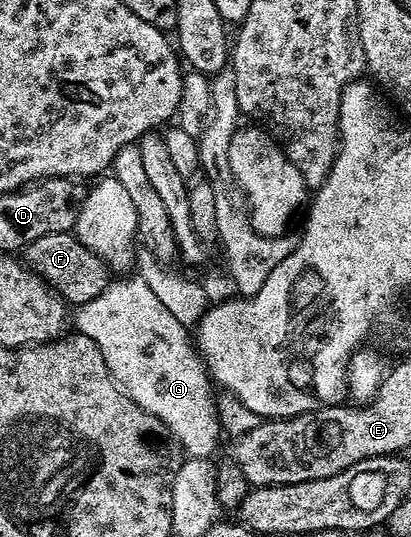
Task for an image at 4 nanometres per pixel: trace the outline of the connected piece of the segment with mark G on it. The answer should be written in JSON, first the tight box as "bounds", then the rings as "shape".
{"bounds":[72,277,220,458],"shape":[[[118,277],[115,278],[106,288],[104,293],[100,293],[100,297],[92,297],[92,301],[81,304],[77,308],[78,311],[73,312],[72,323],[76,326],[77,334],[87,335],[92,341],[96,341],[96,345],[100,349],[100,353],[104,353],[104,361],[108,365],[108,369],[112,373],[112,377],[121,387],[124,394],[132,401],[136,401],[136,405],[140,405],[140,409],[144,409],[148,413],[152,413],[152,417],[156,417],[170,431],[170,438],[175,439],[179,447],[189,458],[211,458],[213,451],[218,447],[218,435],[220,436],[220,424],[218,421],[218,404],[216,402],[215,388],[212,386],[212,380],[207,372],[205,364],[202,362],[201,356],[198,354],[195,344],[190,344],[187,328],[180,325],[180,321],[176,321],[176,317],[172,317],[172,313],[168,313],[168,309],[164,309],[164,304],[152,294],[152,289],[148,289],[148,284],[137,277]]]}

